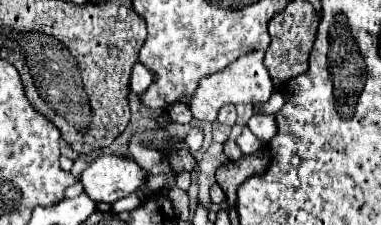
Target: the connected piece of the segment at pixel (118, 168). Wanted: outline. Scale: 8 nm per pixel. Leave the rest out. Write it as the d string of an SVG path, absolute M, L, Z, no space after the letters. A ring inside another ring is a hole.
M103 155L83 171L81 183L93 201L115 203L129 193L143 193L145 197L153 195L153 191L145 185L147 177L149 173L133 159Z

